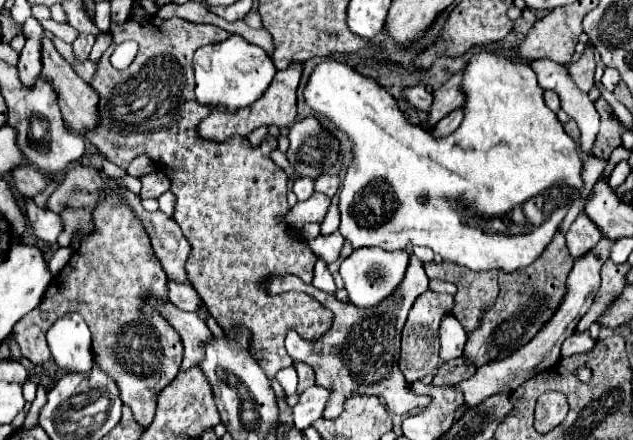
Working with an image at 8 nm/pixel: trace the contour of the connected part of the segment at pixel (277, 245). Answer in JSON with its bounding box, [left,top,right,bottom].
[84,16,332,380]

